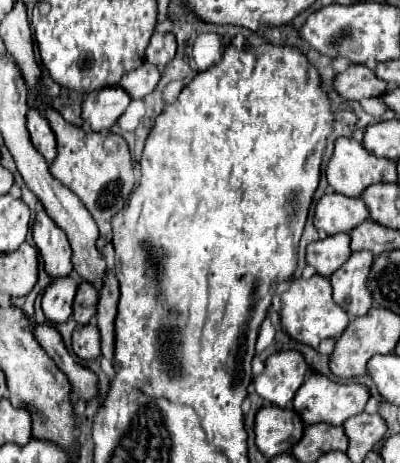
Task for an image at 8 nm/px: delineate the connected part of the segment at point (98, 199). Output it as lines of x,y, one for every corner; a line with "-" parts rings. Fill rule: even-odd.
53,106
45,108
45,116
55,132
57,138
57,158
49,164
49,172
63,182
71,192
79,196
83,206
91,212
93,220
99,226
101,240
99,246
111,240
113,228
111,220
117,212
121,212
129,200
129,194
135,186
135,172
133,162
129,156
127,142
121,136
109,134
109,148
107,148
107,136
101,136
99,132
83,130
81,126
75,126
67,122
59,110

